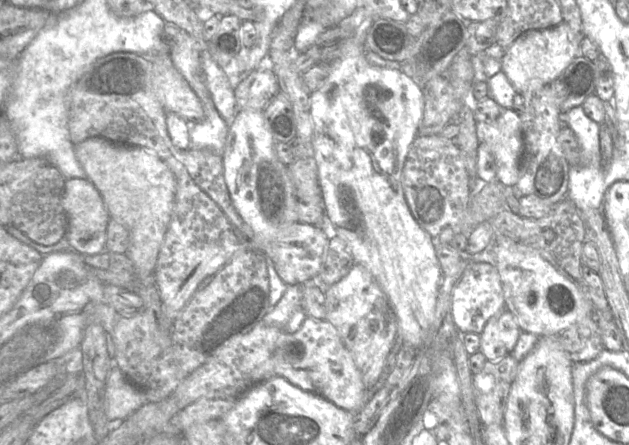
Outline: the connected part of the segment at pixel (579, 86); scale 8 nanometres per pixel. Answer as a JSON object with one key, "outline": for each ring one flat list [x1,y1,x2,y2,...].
{"outline":[[584,56,576,57,563,73,550,83,552,99,562,114,581,106,595,93,596,66]]}

